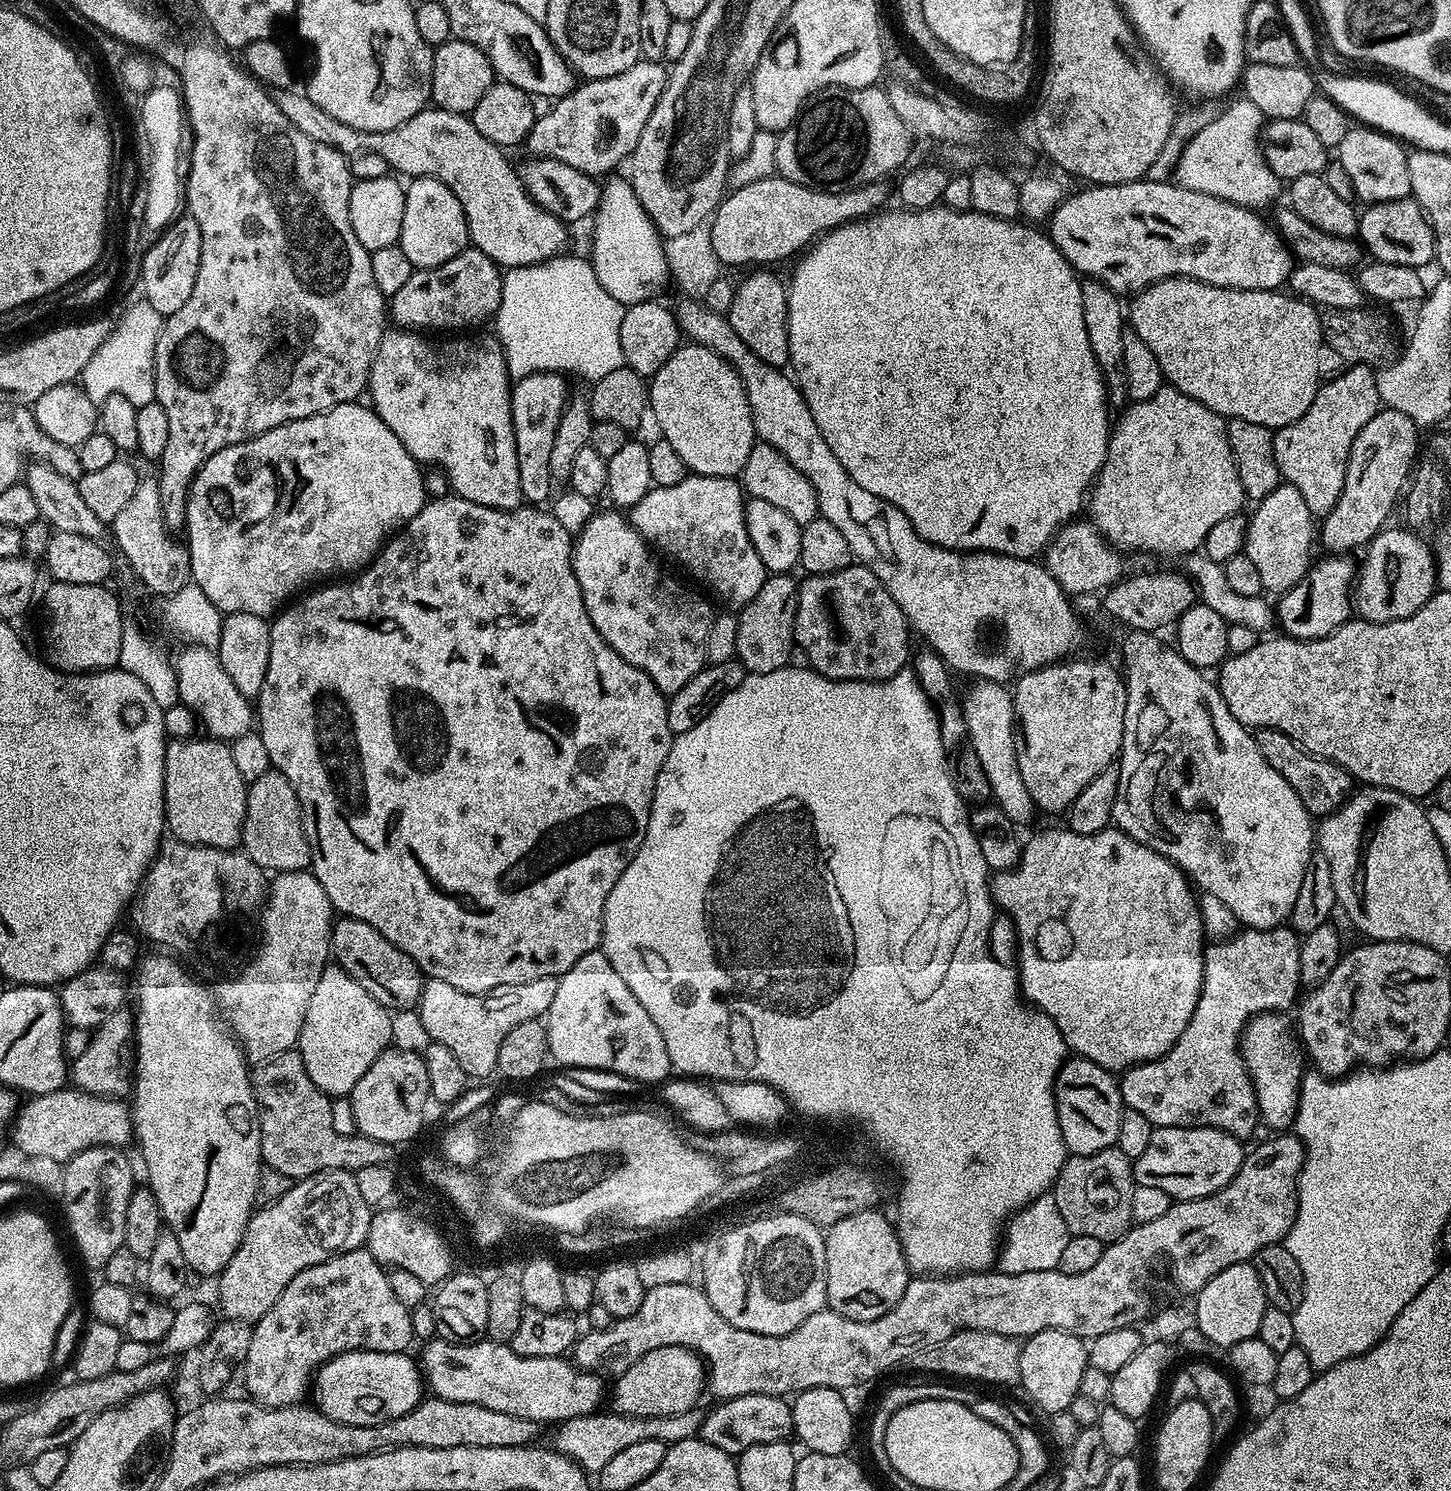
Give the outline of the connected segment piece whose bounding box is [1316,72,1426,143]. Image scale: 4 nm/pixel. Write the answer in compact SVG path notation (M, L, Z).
M1324 72L1320 76L1317 75L1316 81L1319 91L1342 106L1348 112L1349 117L1405 143L1409 143L1412 139L1412 120L1416 120L1416 112L1422 112L1426 108L1420 100L1414 100L1396 87L1380 80L1352 78Z

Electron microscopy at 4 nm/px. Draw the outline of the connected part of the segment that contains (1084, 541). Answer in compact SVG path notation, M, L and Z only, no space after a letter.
M1077 518L1059 528L1042 553L1044 567L1069 597L1091 592L1100 594L1117 584L1126 575L1124 559L1125 553L1121 549L1113 548L1104 539L1103 534L1096 531L1095 527L1084 518Z

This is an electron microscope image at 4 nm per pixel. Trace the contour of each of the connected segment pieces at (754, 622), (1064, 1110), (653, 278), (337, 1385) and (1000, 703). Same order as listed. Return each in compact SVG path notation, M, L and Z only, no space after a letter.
M772 574L764 581L762 590L754 594L749 604L745 604L738 612L738 646L735 659L740 661L745 673L769 672L779 668L789 667L790 650L796 644L795 638L795 612L798 606L799 594L797 592L798 580L792 574Z
M1073 1055L1065 1060L1056 1076L1056 1109L1065 1149L1073 1156L1098 1154L1113 1147L1118 1138L1118 1122L1126 1105L1117 1077L1098 1062Z
M608 178L603 181L600 190L600 205L596 207L594 213L594 219L591 221L592 224L592 256L590 255L590 263L594 274L598 278L598 282L602 282L602 290L606 290L606 294L610 294L610 298L618 298L618 302L622 302L624 305L629 306L631 304L642 303L647 300L653 299L654 291L662 287L664 283L669 283L670 275L667 266L667 260L664 257L664 243L659 232L657 232L656 227L652 225L652 220L646 214L646 210L642 206L642 202L638 202L638 196L634 194L632 189L631 179L624 178L624 180L612 180L616 178Z
M347 1352L316 1369L315 1407L332 1420L350 1426L370 1426L410 1414L426 1396L426 1381L415 1359L403 1352Z
M979 681L963 701L969 744L973 749L989 782L991 795L997 807L1017 826L1030 823L1038 814L1036 804L1026 788L1018 768L1015 727L1015 704L1011 691L992 681Z

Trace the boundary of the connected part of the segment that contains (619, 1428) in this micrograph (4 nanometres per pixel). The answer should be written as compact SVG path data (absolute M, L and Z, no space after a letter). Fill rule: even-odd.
M693 1410L686 1414L666 1414L658 1418L638 1418L637 1416L621 1416L616 1412L604 1412L590 1416L570 1418L555 1425L556 1437L550 1441L555 1451L568 1457L573 1464L579 1464L589 1474L599 1474L602 1466L616 1457L621 1450L628 1449L638 1442L662 1442L677 1444L683 1440L693 1439L700 1431L700 1423L704 1421L705 1413Z

